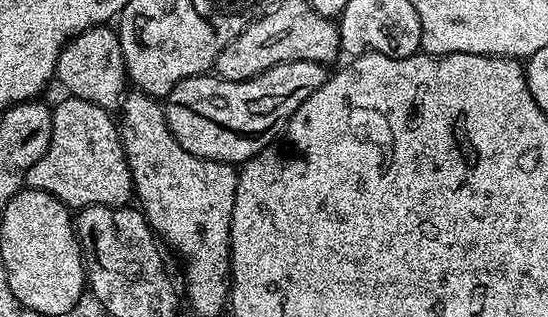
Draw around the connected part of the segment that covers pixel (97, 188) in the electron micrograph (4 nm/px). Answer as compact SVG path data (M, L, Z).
M64 98L59 104L54 104L51 112L53 133L49 137L49 149L45 149L45 157L41 157L41 161L37 161L37 165L27 171L26 186L30 190L44 191L57 197L68 209L122 207L130 204L133 199L133 184L119 128L116 120L111 120L112 112L90 101Z

